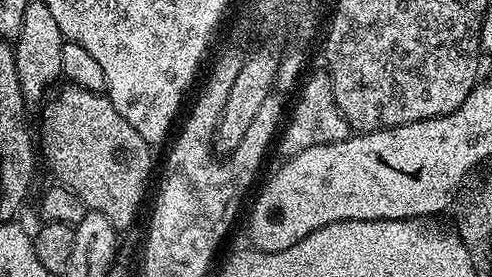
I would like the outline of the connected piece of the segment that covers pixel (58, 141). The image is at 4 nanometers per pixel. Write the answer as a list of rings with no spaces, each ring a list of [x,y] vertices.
[[[72,83],[66,84],[53,99],[44,104],[39,129],[39,153],[44,166],[51,169],[60,184],[75,190],[88,210],[105,214],[119,231],[129,228],[145,197],[147,183],[153,167],[150,144],[139,135],[127,119],[119,113],[106,94],[91,92]]]

